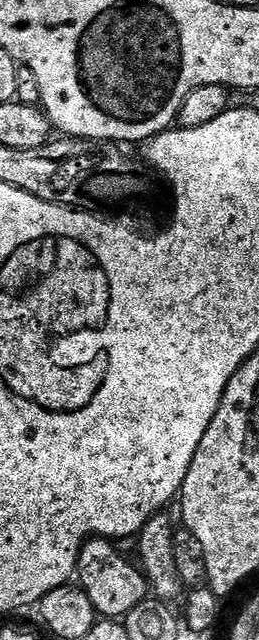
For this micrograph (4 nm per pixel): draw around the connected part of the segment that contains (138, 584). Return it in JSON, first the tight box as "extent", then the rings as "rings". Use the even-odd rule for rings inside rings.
{"extent":[75,537,147,620],"rings":[[[91,537],[82,545],[75,575],[78,580],[81,578],[79,586],[87,593],[87,597],[91,597],[91,605],[95,605],[98,616],[120,620],[146,599],[147,582],[142,569],[136,562],[128,562],[131,561],[116,551],[113,541]]]}

